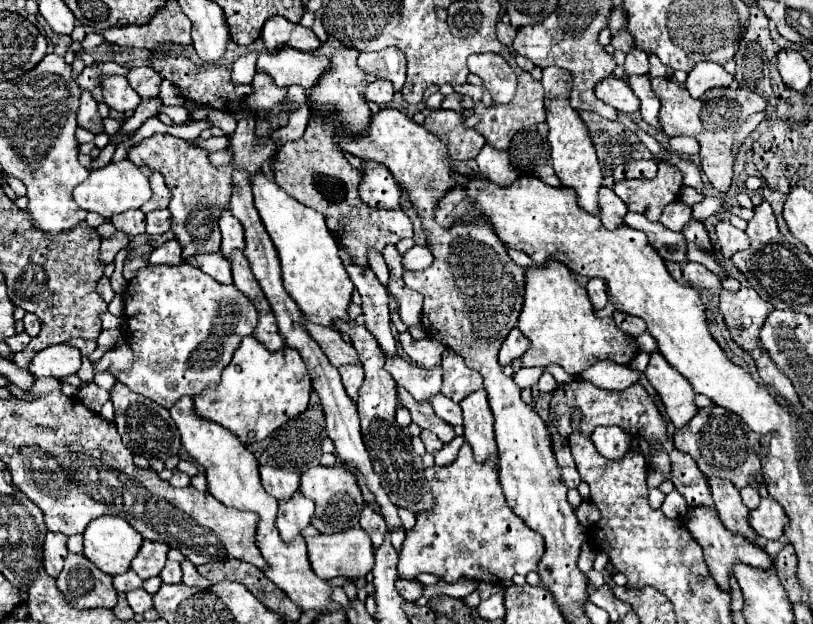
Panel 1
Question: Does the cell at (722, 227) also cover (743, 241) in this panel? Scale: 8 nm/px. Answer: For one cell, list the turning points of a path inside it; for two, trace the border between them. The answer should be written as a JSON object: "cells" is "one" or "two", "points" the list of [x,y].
{"cells":"one","points":[[739,236]]}

